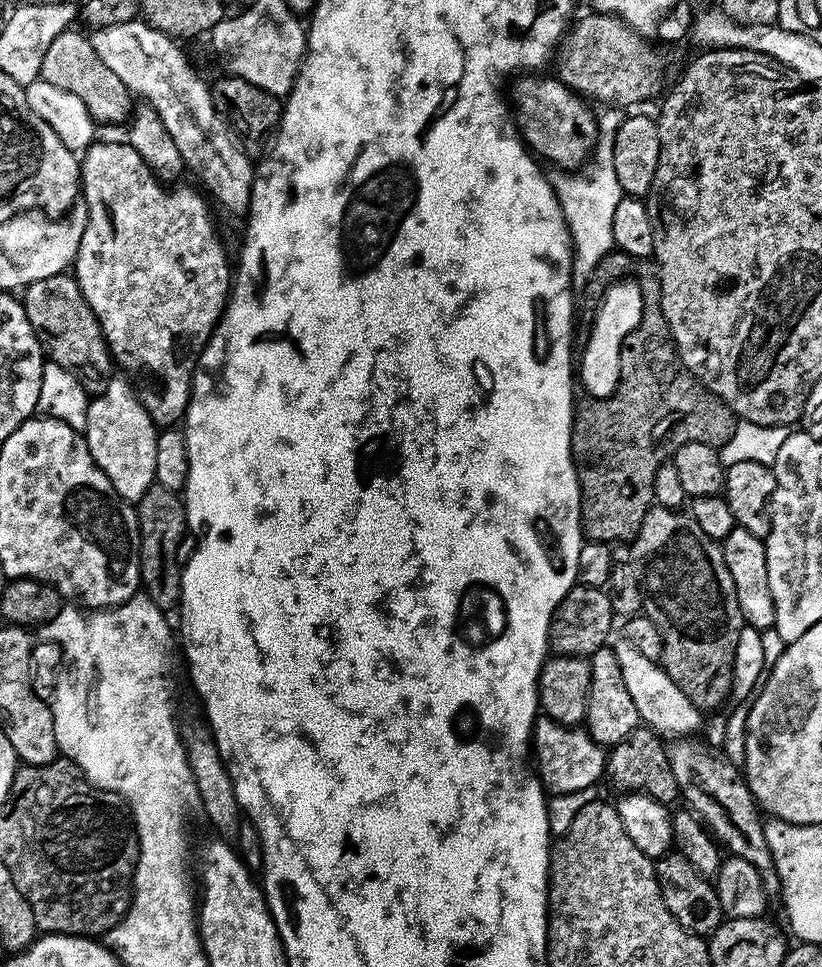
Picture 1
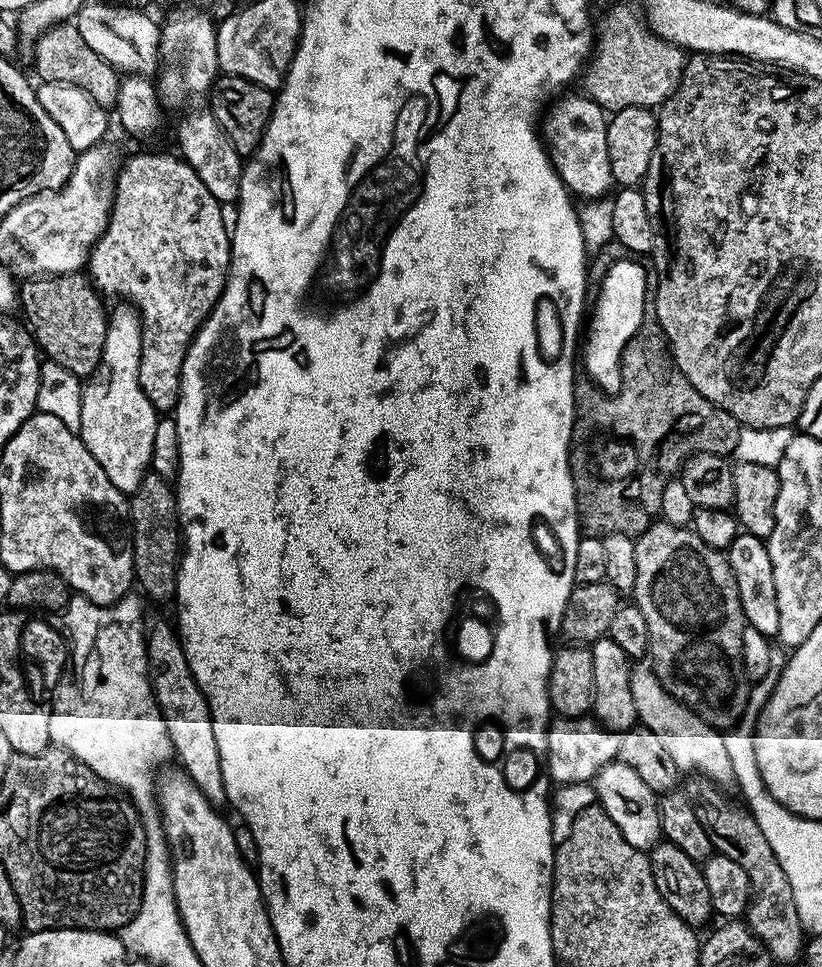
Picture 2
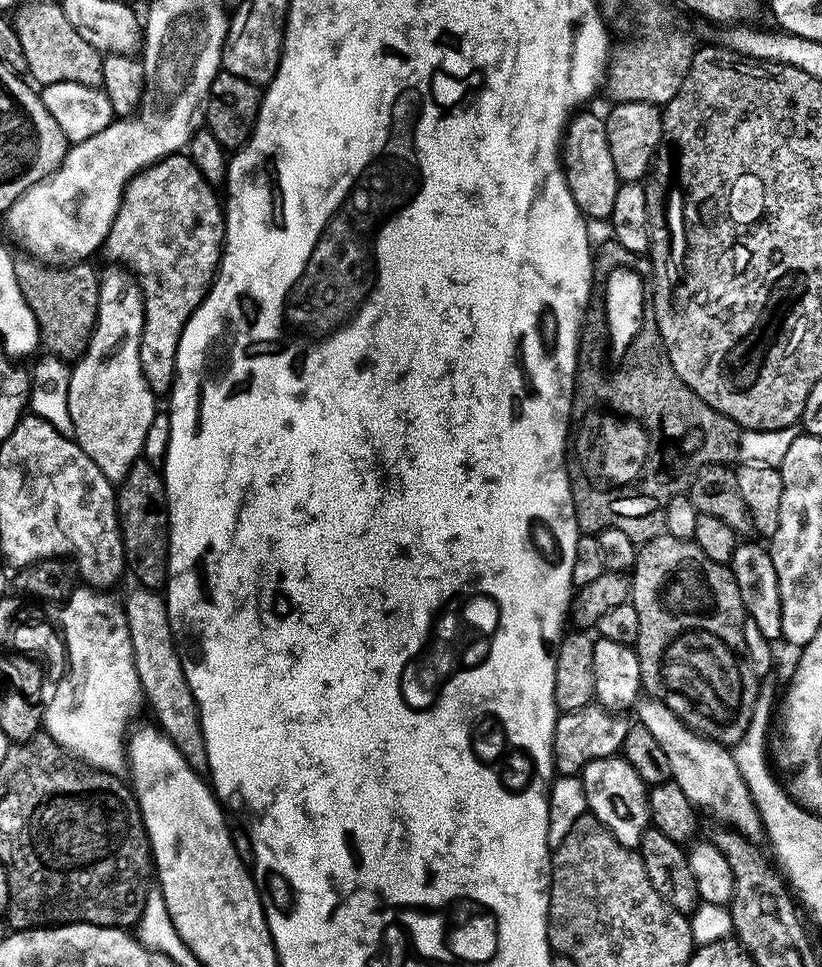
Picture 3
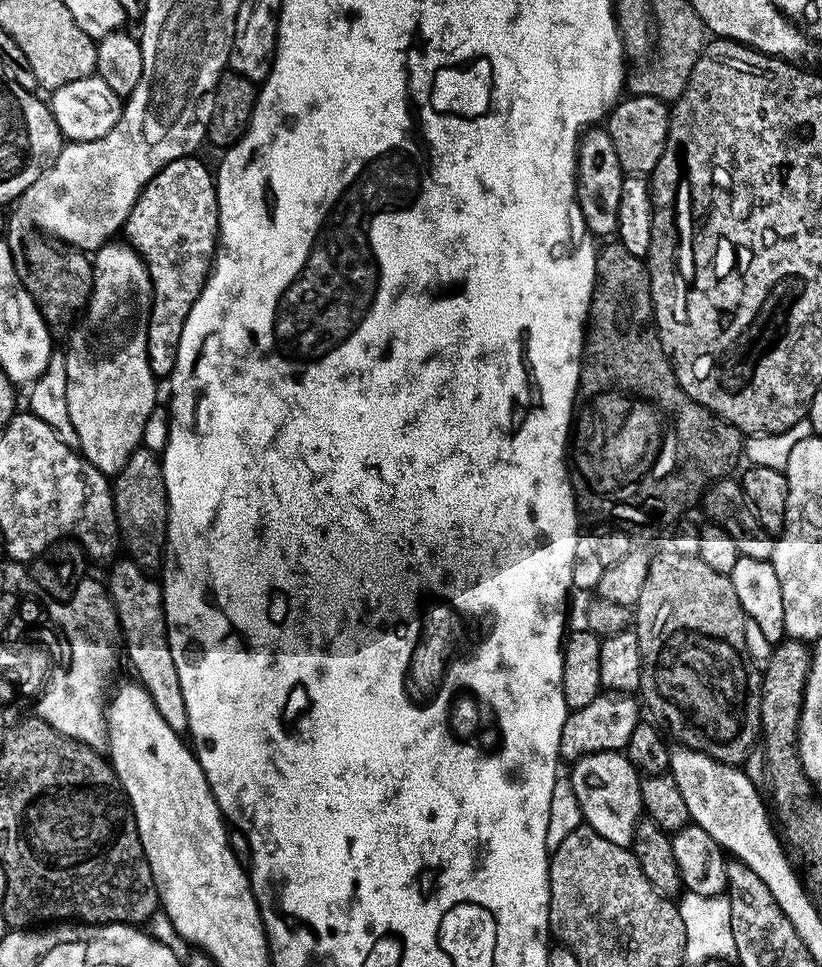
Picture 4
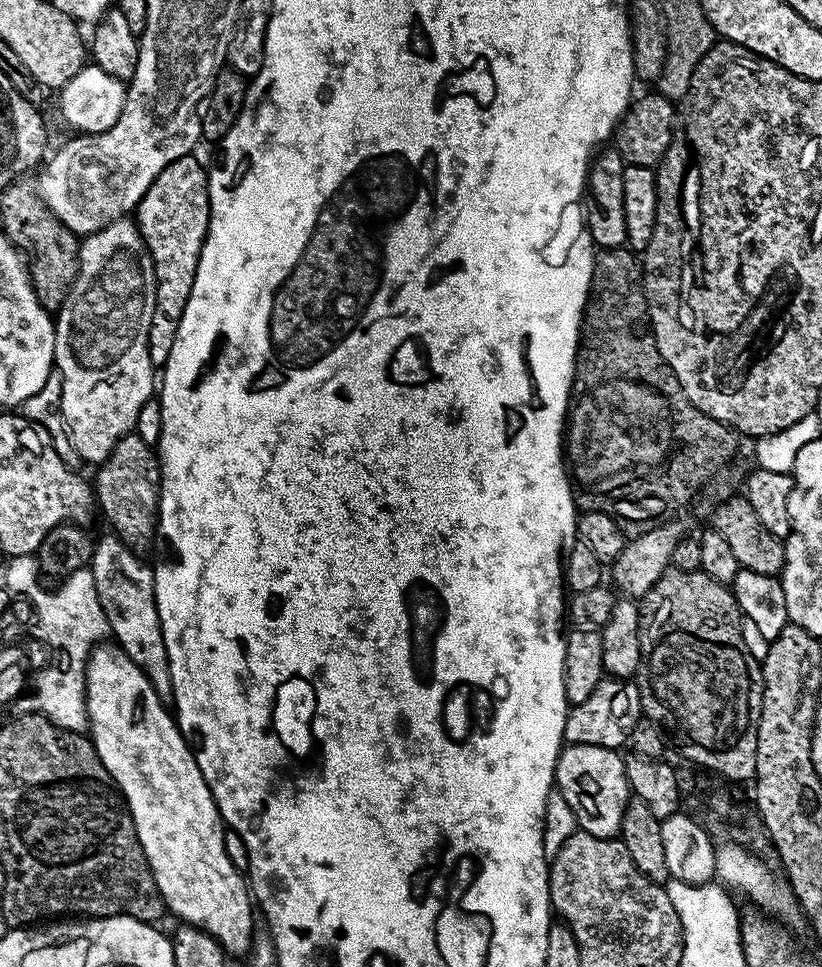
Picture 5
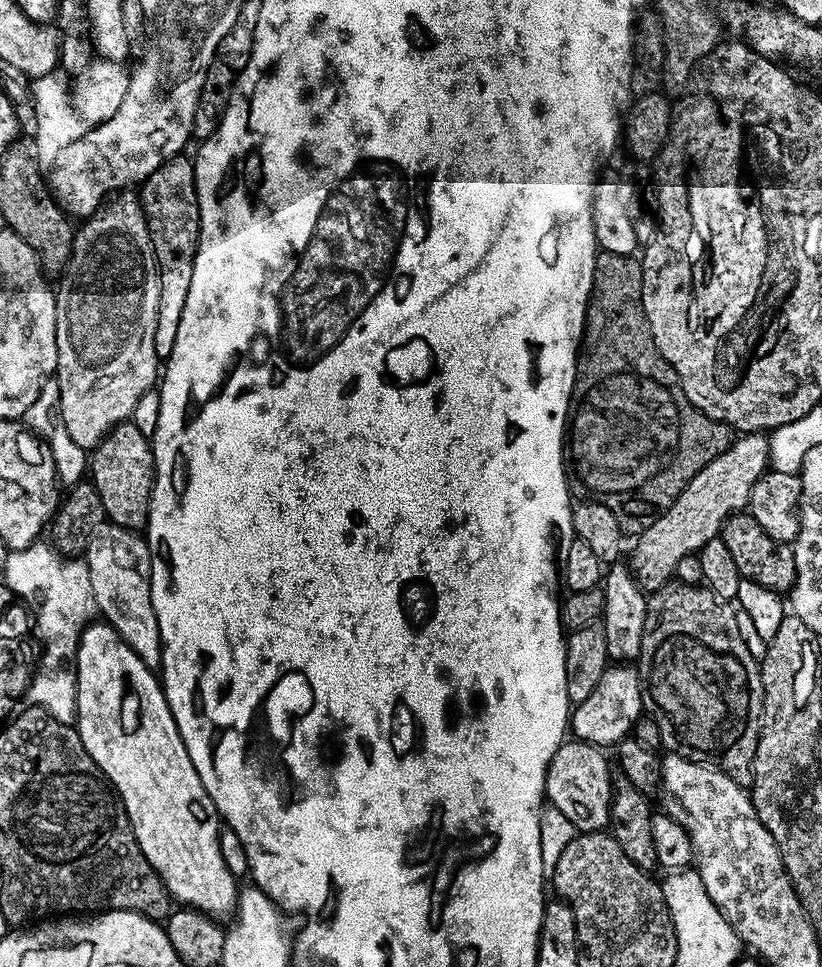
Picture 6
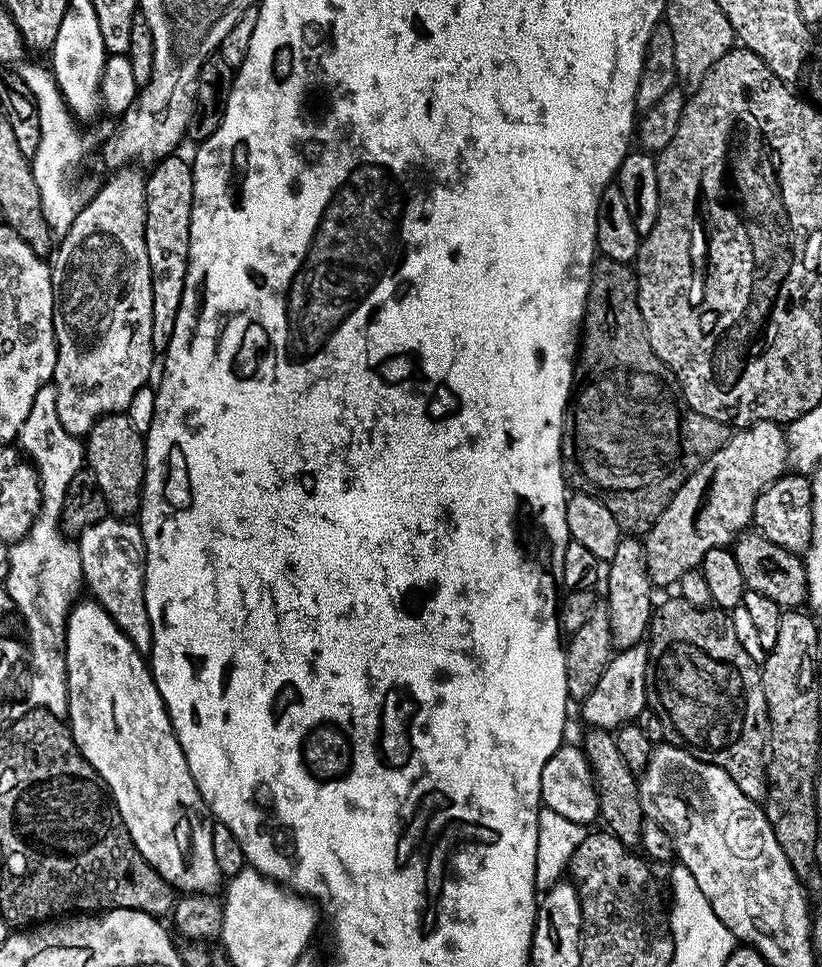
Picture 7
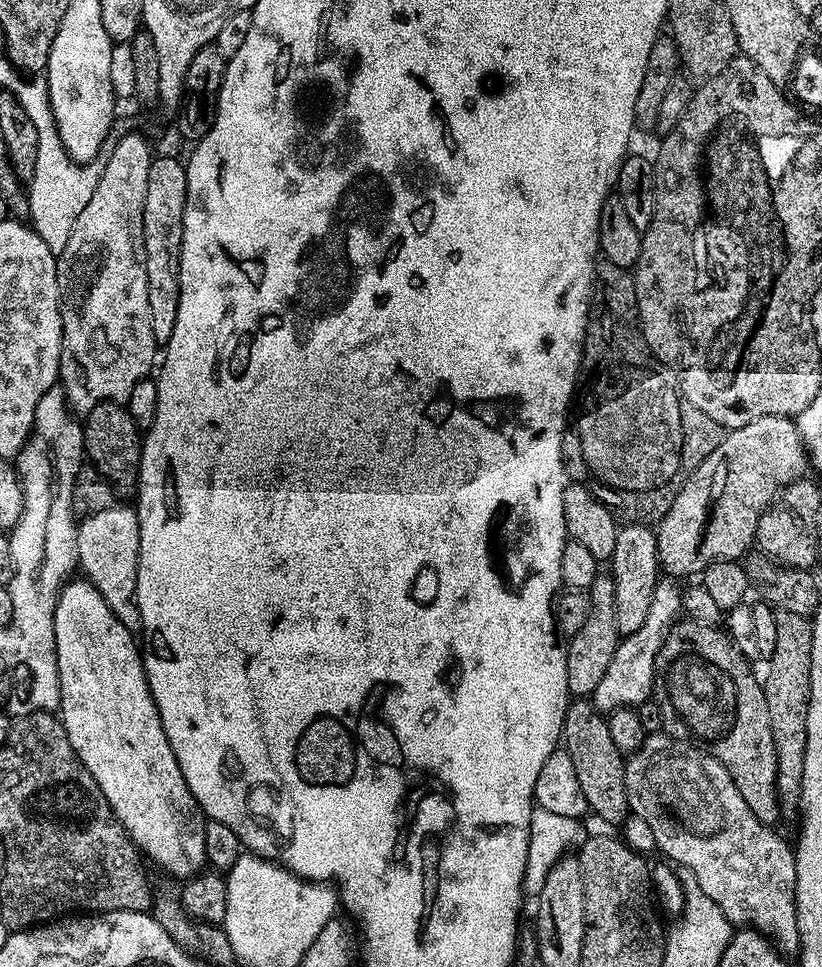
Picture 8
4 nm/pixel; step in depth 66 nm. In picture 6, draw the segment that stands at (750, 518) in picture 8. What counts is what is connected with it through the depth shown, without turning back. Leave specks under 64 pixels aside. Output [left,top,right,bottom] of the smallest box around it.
[630,434,769,593]

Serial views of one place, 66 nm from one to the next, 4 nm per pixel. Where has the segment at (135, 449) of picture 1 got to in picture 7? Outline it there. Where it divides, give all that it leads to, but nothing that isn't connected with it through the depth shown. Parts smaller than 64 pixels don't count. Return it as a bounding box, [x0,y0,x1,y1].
[50,166,152,438]

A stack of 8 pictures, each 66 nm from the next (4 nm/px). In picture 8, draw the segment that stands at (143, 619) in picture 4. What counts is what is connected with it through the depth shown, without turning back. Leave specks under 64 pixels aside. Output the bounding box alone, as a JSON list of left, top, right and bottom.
[77,502,140,634]

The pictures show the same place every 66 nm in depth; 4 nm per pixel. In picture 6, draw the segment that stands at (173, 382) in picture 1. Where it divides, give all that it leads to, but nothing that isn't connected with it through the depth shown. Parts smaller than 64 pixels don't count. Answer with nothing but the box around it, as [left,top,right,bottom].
[142,154,200,361]

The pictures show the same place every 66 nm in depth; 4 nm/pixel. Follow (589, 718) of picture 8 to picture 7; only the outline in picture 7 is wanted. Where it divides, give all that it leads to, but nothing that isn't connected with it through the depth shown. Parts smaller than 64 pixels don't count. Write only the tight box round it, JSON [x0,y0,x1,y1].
[582,728,646,849]

